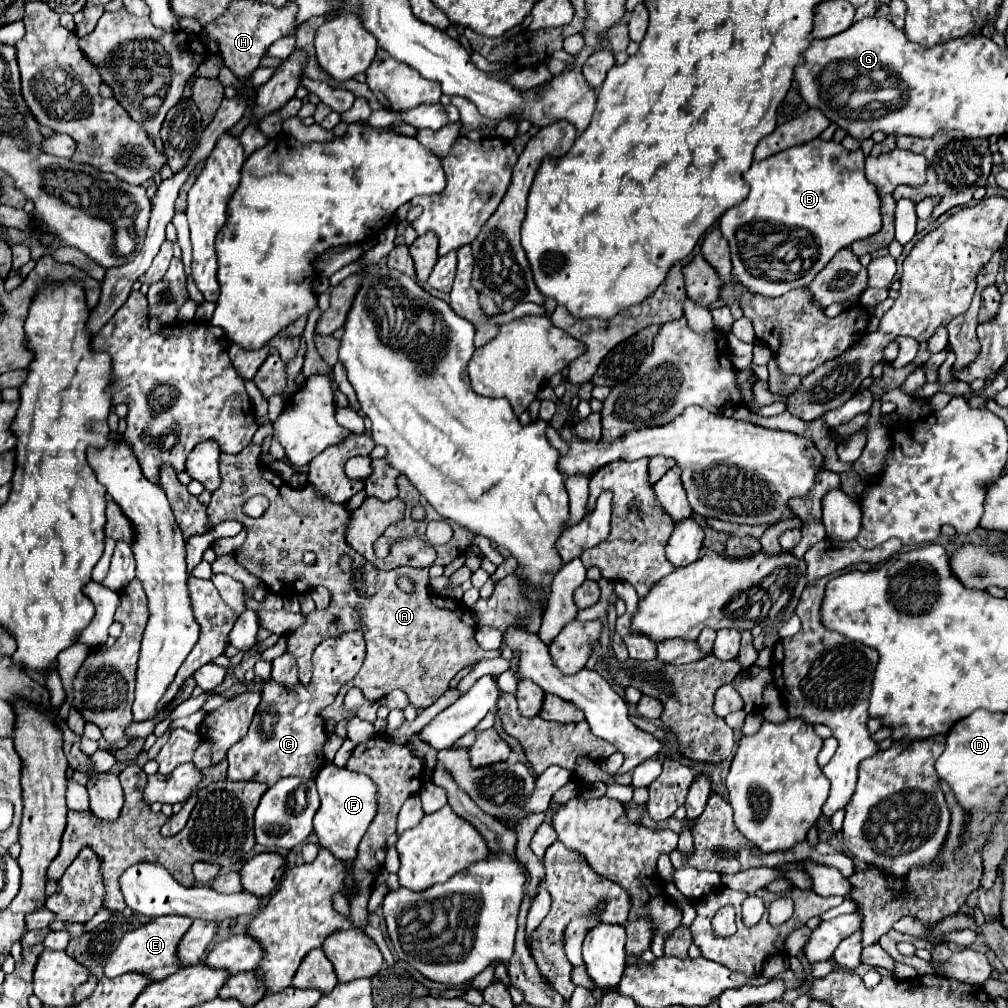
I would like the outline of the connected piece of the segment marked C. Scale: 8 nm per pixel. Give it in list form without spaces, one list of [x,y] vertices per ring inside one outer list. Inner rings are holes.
[[[344,632],[336,638],[322,640],[316,648],[314,676],[308,686],[298,684],[284,688],[272,678],[266,680],[248,734],[228,750],[228,780],[258,780],[272,786],[284,776],[316,778],[320,772],[322,746],[328,738],[320,712],[328,706],[326,698],[334,700],[338,690],[358,674],[364,654],[366,644],[362,632]]]

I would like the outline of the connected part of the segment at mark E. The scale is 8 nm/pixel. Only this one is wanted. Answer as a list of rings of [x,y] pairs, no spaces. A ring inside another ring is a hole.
[[[160,916],[156,920],[150,920],[144,926],[136,928],[134,932],[126,932],[124,938],[120,940],[118,948],[106,960],[104,976],[114,978],[114,976],[128,974],[128,972],[136,972],[136,974],[148,976],[152,982],[172,976],[174,972],[180,970],[176,946],[180,942],[180,938],[186,934],[186,930],[190,928],[190,924],[192,924],[192,920],[186,916]]]

